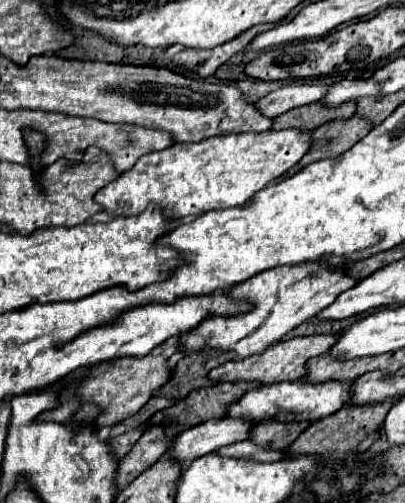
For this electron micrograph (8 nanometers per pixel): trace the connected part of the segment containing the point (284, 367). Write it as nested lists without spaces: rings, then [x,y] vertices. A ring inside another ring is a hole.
[[[320,334],[320,336],[304,336],[304,338],[292,338],[284,342],[276,342],[264,350],[264,354],[254,354],[252,358],[244,360],[232,360],[226,362],[210,372],[210,378],[216,382],[236,382],[236,380],[258,380],[264,384],[272,382],[284,382],[284,380],[300,380],[306,376],[306,362],[314,356],[320,356],[328,352],[338,342],[336,334]]]

